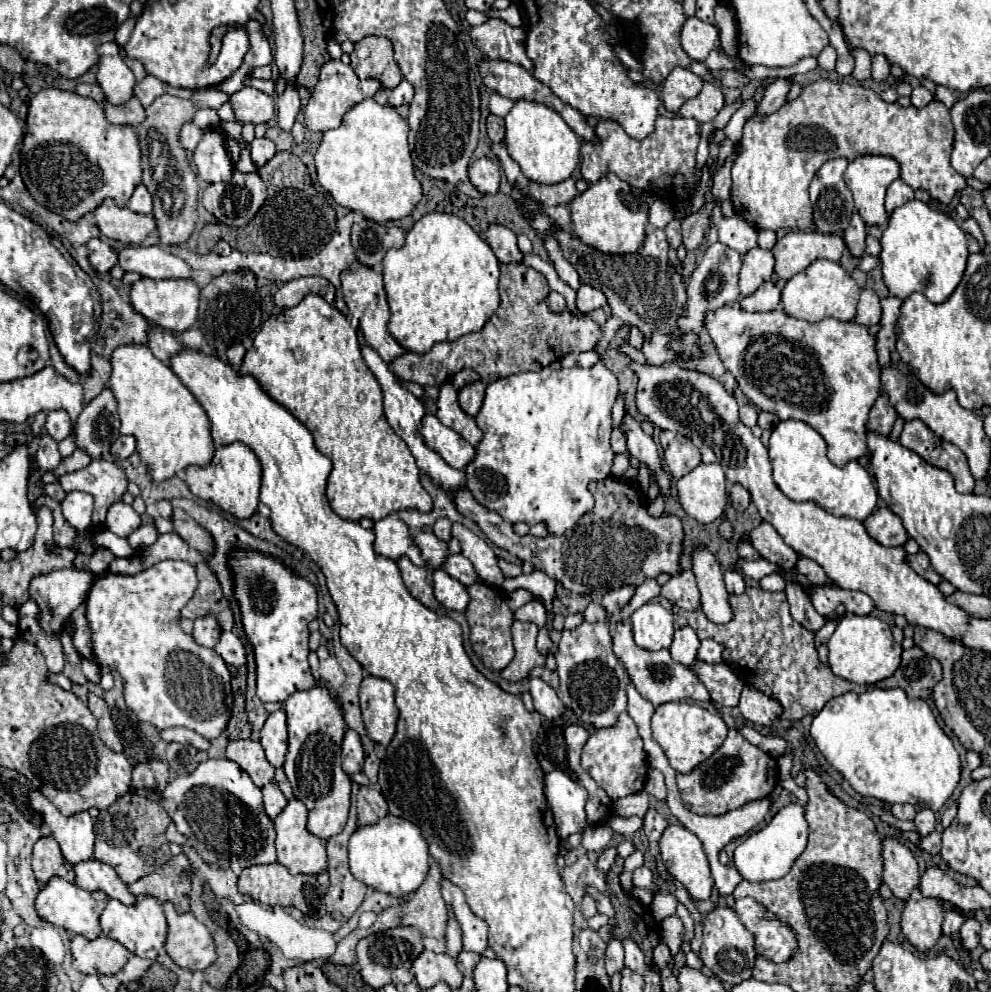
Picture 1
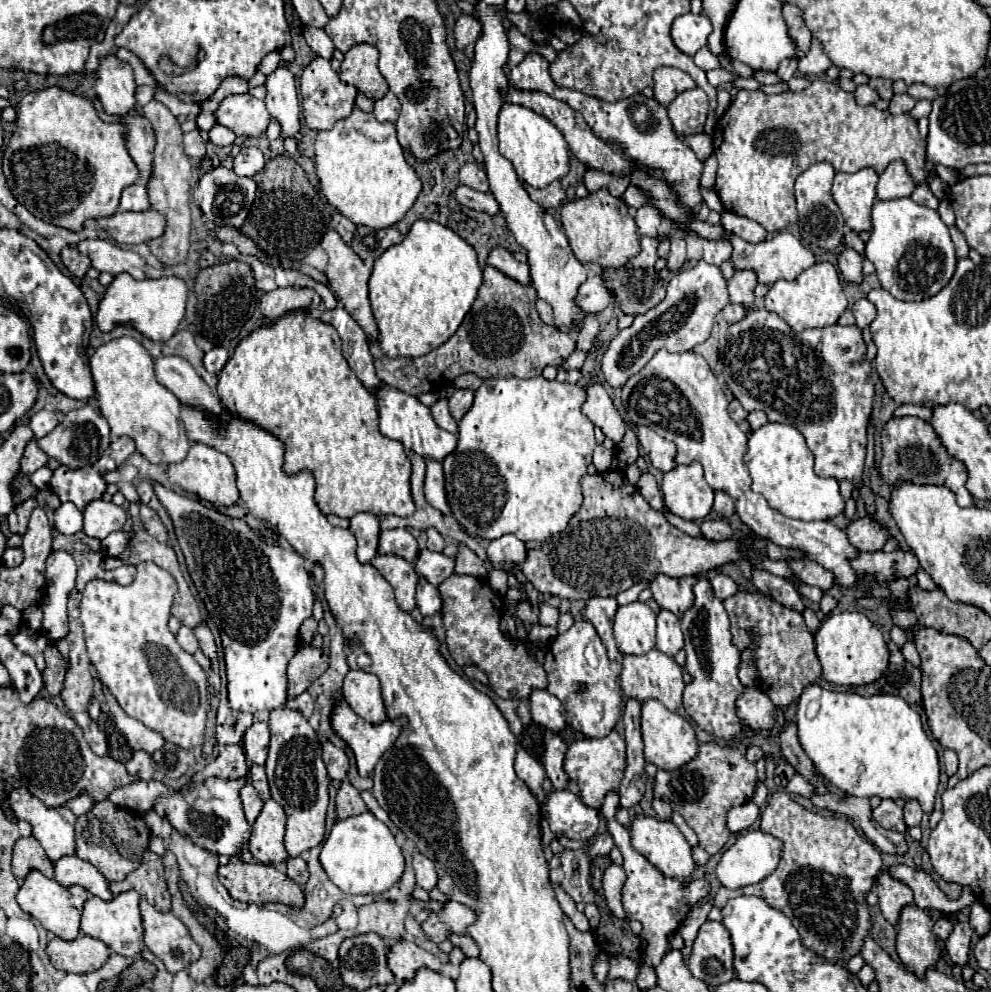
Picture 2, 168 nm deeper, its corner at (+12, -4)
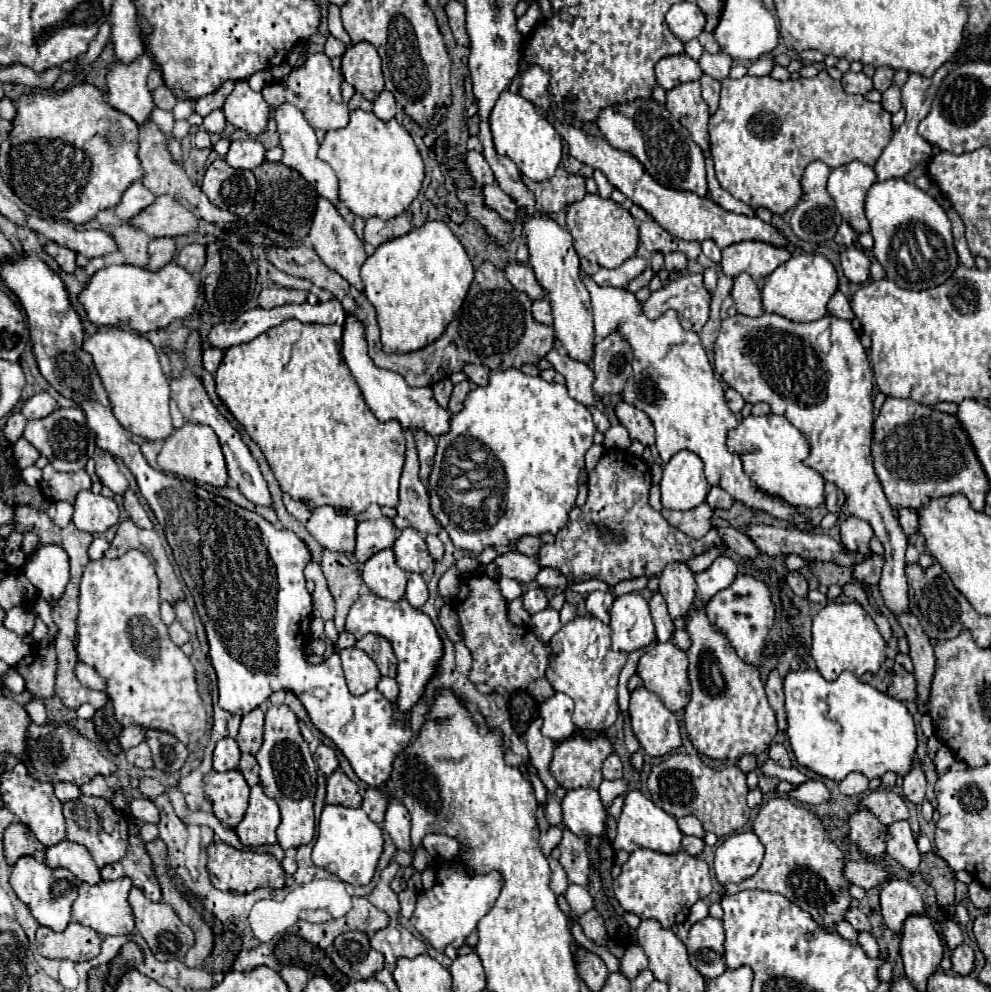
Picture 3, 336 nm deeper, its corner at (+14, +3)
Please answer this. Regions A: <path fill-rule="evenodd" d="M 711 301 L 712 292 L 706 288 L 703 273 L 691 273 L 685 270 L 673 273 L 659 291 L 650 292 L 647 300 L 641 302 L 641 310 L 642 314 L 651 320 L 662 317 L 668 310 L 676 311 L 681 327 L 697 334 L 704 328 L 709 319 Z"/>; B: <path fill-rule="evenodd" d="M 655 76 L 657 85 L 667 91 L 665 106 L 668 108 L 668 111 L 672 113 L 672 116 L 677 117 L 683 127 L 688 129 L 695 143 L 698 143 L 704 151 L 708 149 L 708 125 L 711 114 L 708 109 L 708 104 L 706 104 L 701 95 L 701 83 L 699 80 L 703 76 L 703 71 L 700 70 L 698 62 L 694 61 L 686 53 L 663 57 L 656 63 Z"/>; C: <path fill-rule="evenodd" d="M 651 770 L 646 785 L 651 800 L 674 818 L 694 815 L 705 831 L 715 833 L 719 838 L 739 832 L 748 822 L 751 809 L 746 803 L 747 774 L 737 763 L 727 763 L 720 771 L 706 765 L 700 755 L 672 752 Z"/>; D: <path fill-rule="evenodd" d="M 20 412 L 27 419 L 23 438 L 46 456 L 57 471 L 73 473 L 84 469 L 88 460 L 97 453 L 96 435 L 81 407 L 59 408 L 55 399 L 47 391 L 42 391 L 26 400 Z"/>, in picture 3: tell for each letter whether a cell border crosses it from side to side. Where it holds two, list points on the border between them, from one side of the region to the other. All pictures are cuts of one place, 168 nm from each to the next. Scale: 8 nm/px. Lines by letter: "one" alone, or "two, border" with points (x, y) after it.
A: one
B: two, border (698, 80), (682, 82), (667, 92)
C: one
D: two, border (57, 408), (46, 416), (27, 420)

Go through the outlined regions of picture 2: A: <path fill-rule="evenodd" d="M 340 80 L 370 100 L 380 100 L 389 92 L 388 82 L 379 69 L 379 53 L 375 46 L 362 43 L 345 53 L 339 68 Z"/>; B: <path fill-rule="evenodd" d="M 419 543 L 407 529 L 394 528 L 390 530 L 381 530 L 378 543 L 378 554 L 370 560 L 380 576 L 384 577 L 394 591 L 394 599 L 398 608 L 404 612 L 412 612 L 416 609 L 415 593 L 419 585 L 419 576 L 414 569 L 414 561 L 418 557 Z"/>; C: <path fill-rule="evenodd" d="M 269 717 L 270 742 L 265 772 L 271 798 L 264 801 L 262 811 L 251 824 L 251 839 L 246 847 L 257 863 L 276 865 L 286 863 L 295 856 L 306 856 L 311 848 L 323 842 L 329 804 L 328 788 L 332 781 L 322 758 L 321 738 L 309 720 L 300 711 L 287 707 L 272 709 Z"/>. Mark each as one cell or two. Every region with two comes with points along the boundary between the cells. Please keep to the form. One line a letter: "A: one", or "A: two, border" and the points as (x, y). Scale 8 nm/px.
A: one
B: two, border (378, 554), (394, 553), (412, 563)
C: two, border (271, 798), (283, 809), (285, 814), (286, 822), (282, 841), (285, 850), (291, 857)

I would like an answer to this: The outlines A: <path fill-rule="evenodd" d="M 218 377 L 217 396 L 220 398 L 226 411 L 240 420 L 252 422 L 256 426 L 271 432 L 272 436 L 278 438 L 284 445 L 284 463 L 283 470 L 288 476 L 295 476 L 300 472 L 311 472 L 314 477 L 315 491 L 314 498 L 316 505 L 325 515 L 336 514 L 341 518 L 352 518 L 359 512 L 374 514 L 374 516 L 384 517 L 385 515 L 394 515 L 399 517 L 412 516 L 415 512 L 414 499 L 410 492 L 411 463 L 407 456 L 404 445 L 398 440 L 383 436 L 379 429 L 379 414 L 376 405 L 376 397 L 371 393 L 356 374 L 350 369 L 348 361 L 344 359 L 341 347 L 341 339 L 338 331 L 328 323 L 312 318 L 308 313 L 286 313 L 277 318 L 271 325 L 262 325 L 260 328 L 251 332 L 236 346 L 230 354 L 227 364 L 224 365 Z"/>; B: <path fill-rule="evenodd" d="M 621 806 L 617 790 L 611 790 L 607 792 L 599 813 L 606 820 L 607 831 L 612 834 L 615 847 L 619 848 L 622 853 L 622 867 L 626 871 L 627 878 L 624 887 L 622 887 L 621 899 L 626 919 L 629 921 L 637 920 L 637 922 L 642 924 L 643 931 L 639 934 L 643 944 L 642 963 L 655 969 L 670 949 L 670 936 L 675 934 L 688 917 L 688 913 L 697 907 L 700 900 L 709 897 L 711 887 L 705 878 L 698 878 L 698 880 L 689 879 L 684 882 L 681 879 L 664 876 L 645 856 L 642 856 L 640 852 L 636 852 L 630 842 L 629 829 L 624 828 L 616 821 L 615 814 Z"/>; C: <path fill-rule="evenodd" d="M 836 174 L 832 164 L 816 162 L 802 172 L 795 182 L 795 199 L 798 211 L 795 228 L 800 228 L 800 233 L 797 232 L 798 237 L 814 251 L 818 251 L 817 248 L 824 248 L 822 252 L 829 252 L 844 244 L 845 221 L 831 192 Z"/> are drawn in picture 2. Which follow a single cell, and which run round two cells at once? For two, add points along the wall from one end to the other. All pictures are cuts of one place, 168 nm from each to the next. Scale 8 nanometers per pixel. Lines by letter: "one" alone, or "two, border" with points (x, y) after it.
A: one
B: one
C: one

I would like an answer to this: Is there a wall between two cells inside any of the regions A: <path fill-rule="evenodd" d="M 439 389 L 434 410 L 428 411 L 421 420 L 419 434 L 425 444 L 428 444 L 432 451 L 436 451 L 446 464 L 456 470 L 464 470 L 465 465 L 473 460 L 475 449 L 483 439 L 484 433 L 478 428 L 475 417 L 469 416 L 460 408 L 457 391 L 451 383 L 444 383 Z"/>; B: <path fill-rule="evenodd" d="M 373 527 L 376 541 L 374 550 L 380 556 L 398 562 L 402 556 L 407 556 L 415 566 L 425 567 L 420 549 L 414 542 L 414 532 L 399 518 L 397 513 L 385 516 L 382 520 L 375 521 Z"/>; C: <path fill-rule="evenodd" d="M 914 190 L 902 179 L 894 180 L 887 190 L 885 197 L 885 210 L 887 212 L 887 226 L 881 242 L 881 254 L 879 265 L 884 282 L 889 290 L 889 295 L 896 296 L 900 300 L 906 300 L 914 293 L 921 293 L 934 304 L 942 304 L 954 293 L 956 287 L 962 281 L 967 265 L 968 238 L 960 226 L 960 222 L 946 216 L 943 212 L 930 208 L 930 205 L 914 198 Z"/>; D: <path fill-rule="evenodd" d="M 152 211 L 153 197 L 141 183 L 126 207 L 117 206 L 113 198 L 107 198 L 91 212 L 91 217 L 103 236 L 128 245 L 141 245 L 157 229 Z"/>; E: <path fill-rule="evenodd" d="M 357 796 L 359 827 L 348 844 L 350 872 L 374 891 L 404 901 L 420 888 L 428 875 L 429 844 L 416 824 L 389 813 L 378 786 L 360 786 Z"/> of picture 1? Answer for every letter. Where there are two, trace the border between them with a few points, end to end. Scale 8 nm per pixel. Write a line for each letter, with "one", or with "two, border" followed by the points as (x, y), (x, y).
A: two, border (433, 411), (442, 423), (461, 435), (474, 449)
B: one
C: two, border (914, 199), (909, 199), (900, 205), (888, 218)
D: two, border (126, 207), (137, 213), (150, 214)
E: two, border (389, 813), (374, 823), (359, 826)

